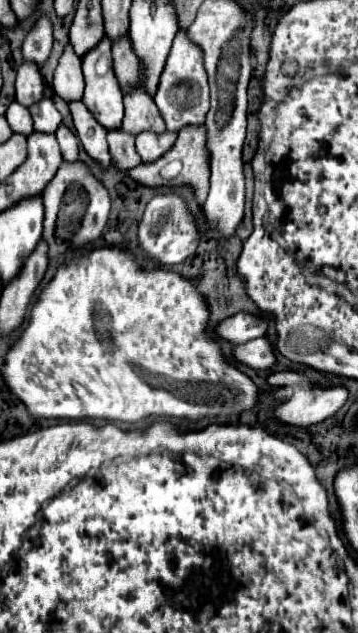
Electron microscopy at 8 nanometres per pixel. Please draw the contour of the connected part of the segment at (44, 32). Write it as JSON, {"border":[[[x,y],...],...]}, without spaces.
{"border":[[[43,16],[37,20],[35,28],[27,34],[23,42],[23,58],[27,62],[35,62],[41,68],[51,54],[51,44],[53,44],[51,22],[47,16]]]}

